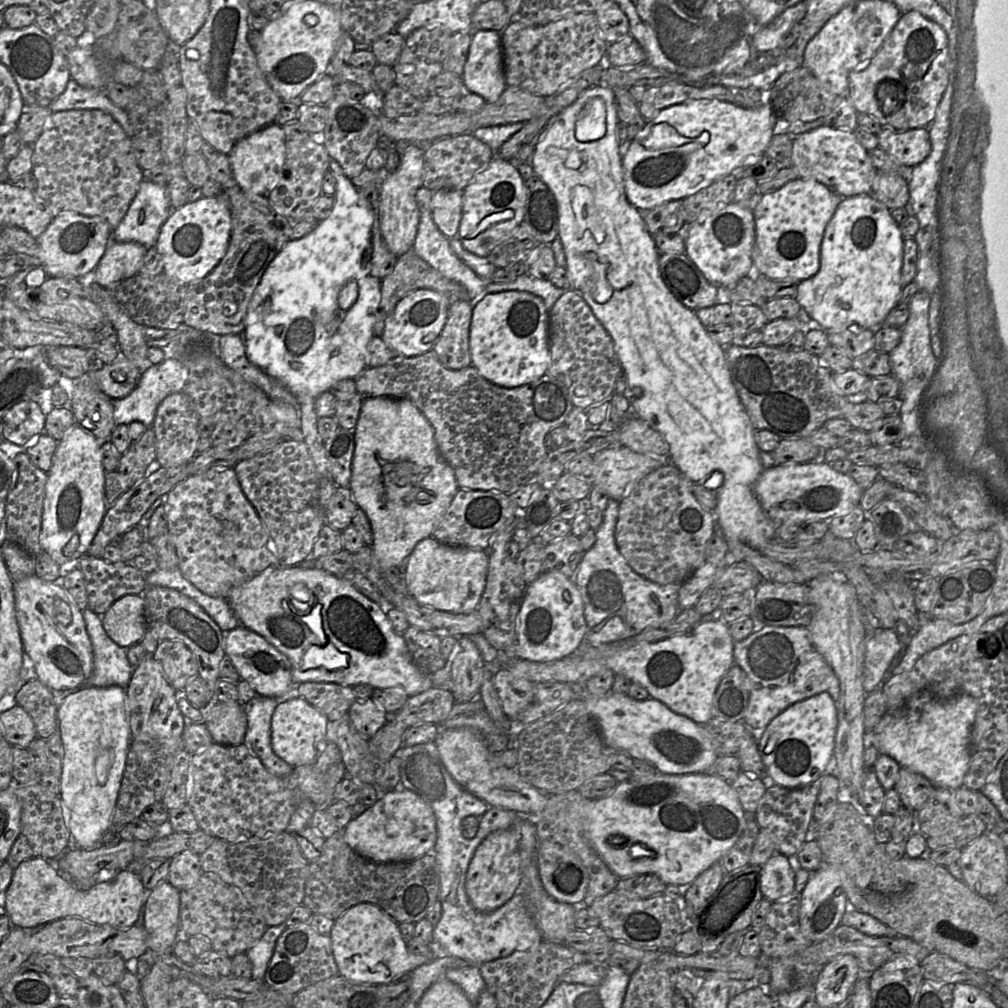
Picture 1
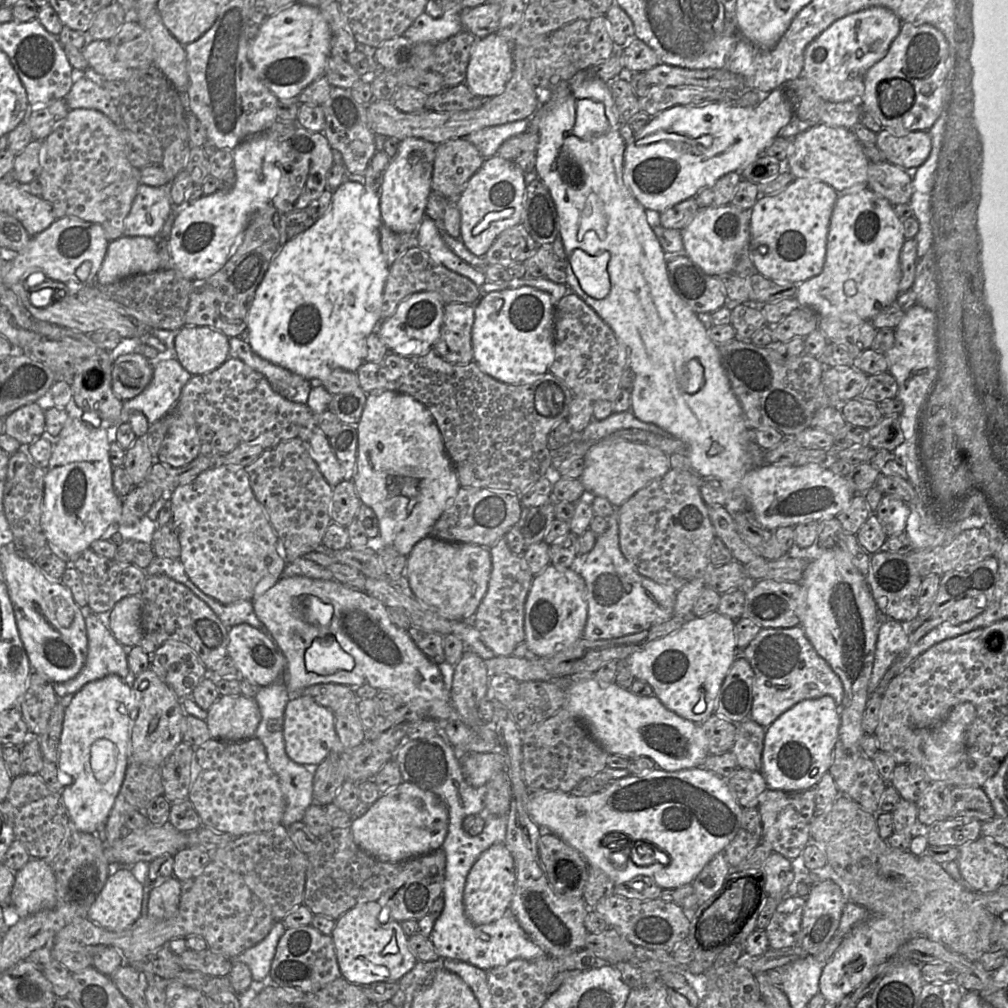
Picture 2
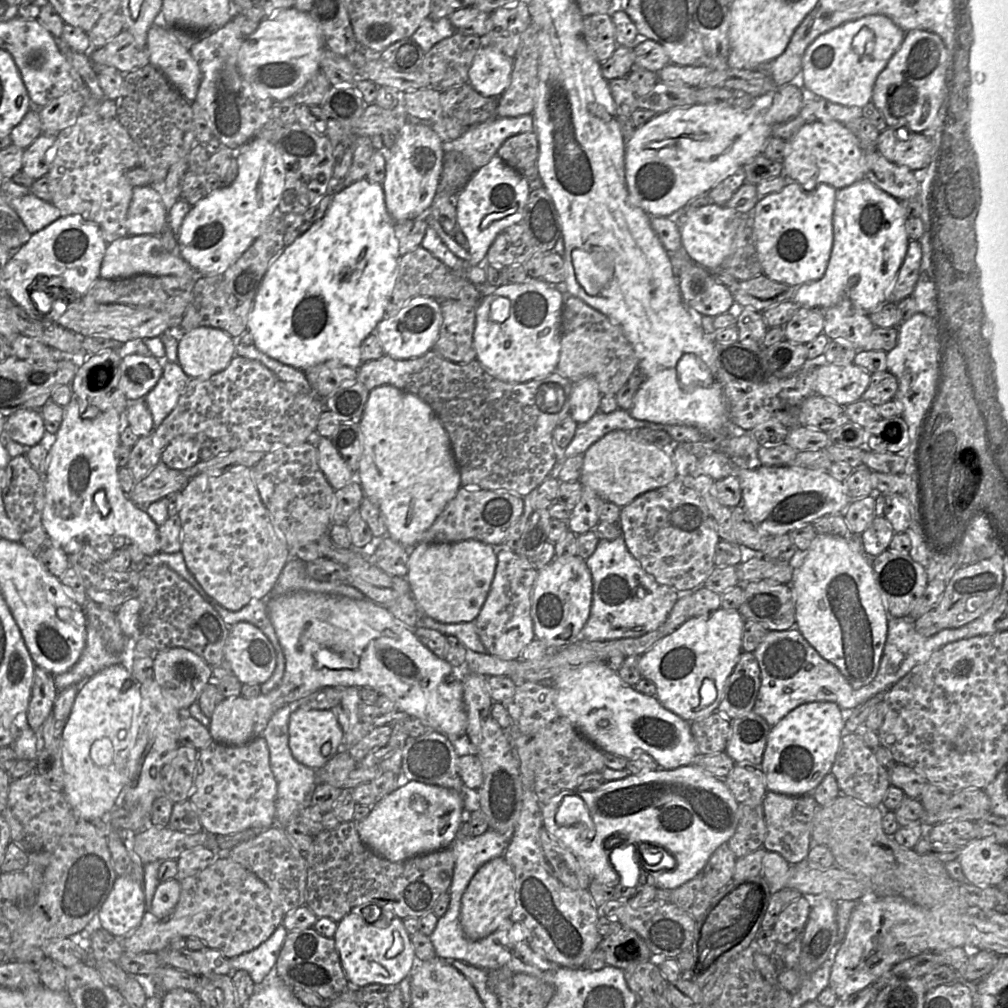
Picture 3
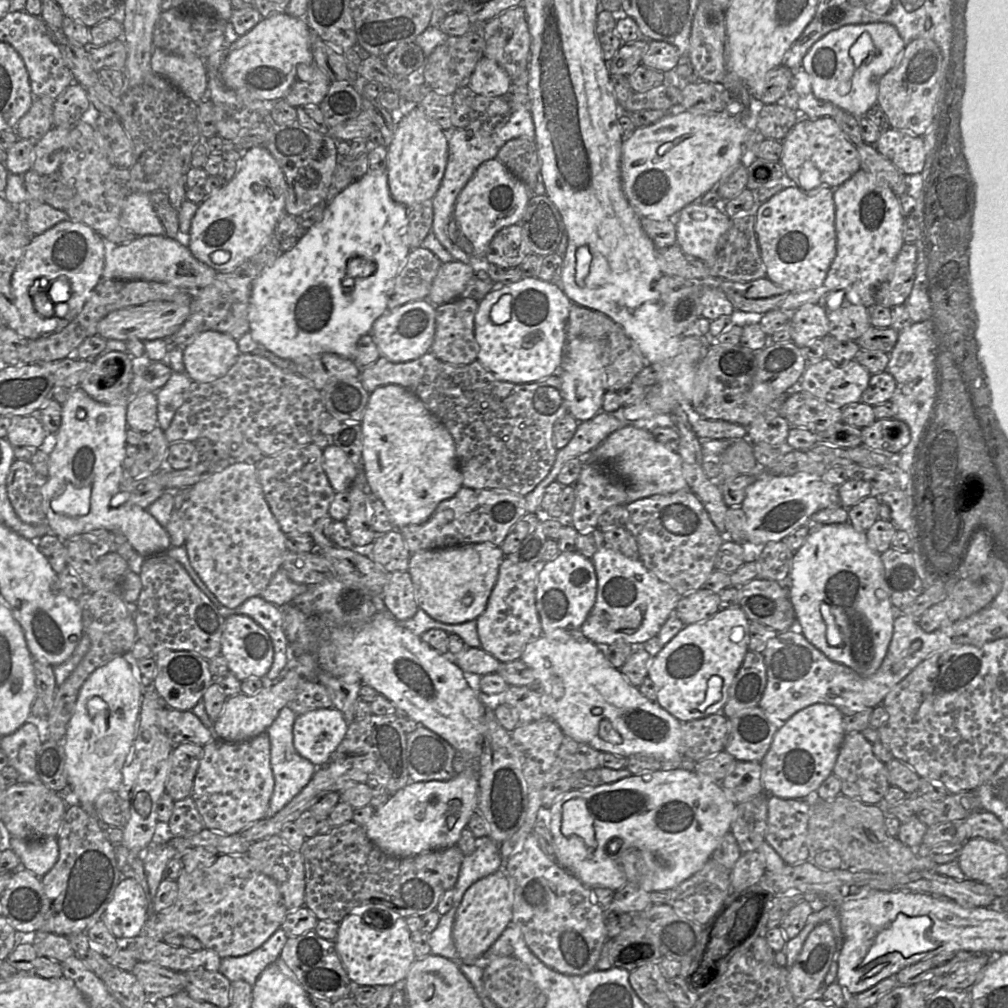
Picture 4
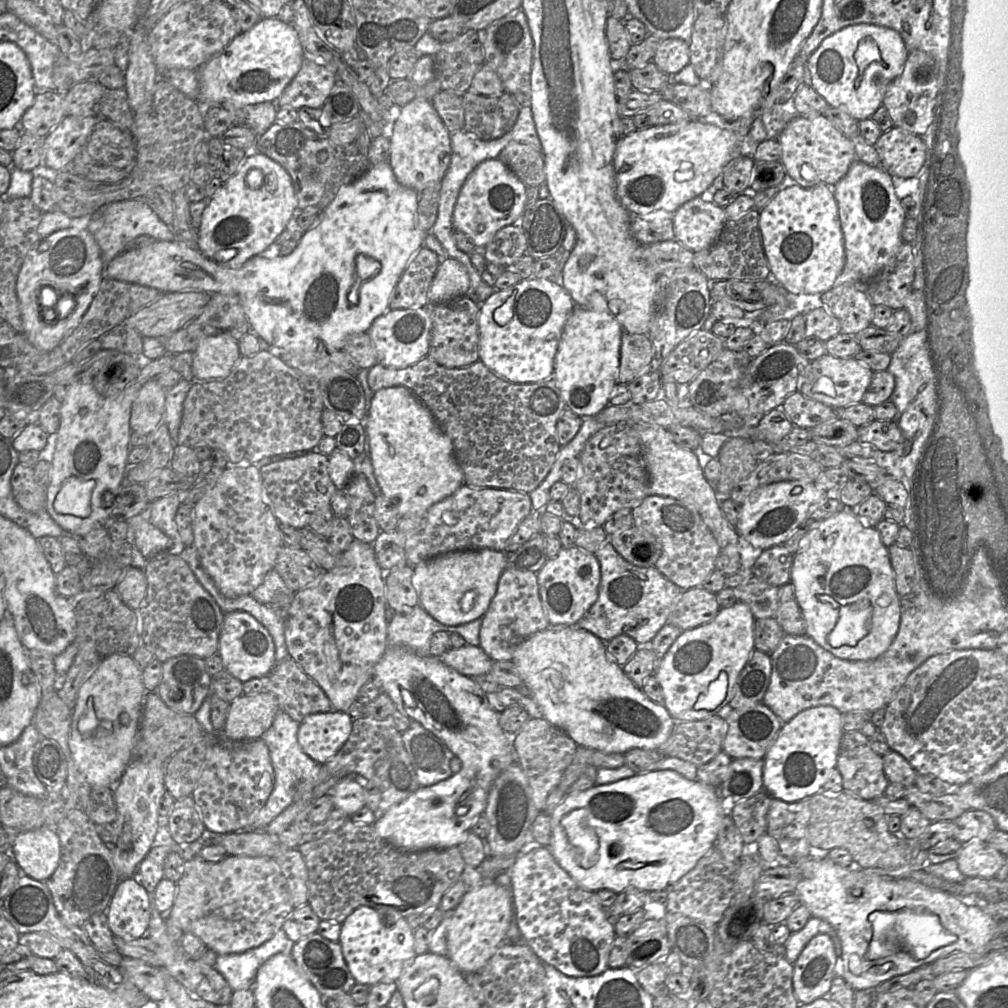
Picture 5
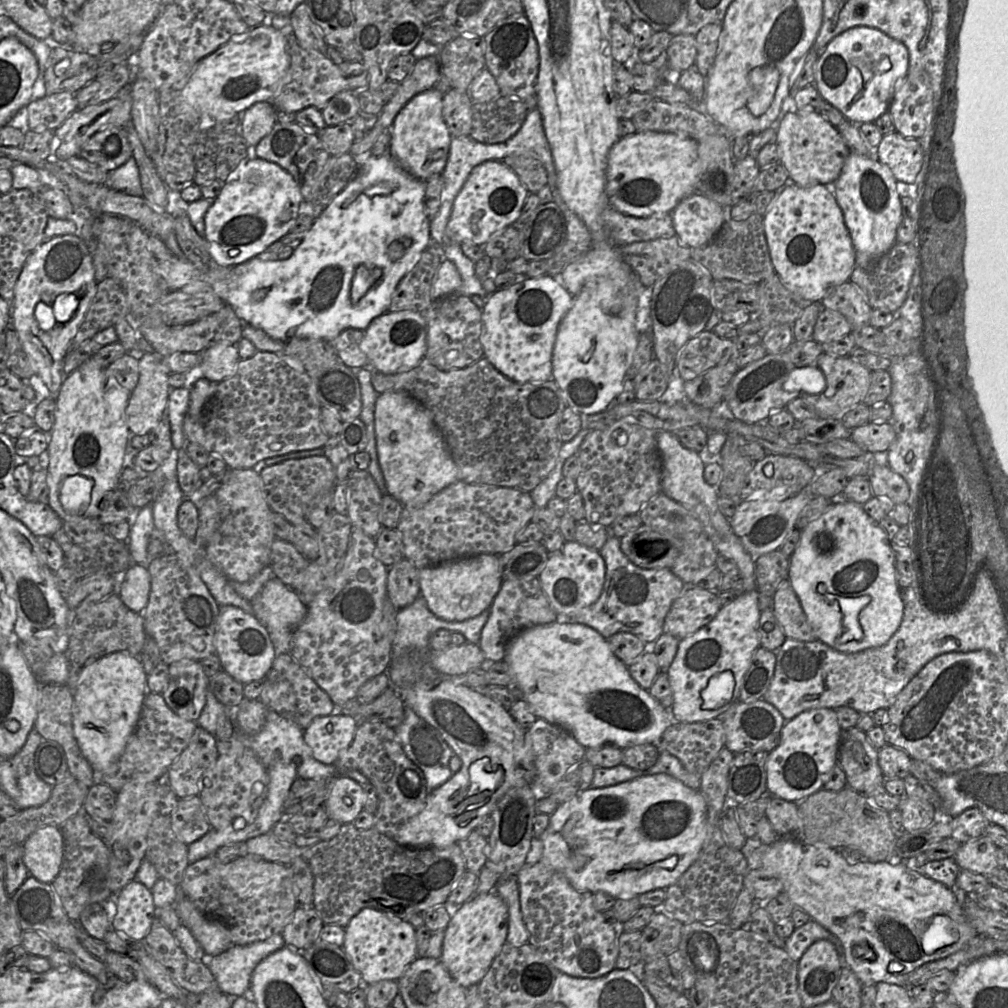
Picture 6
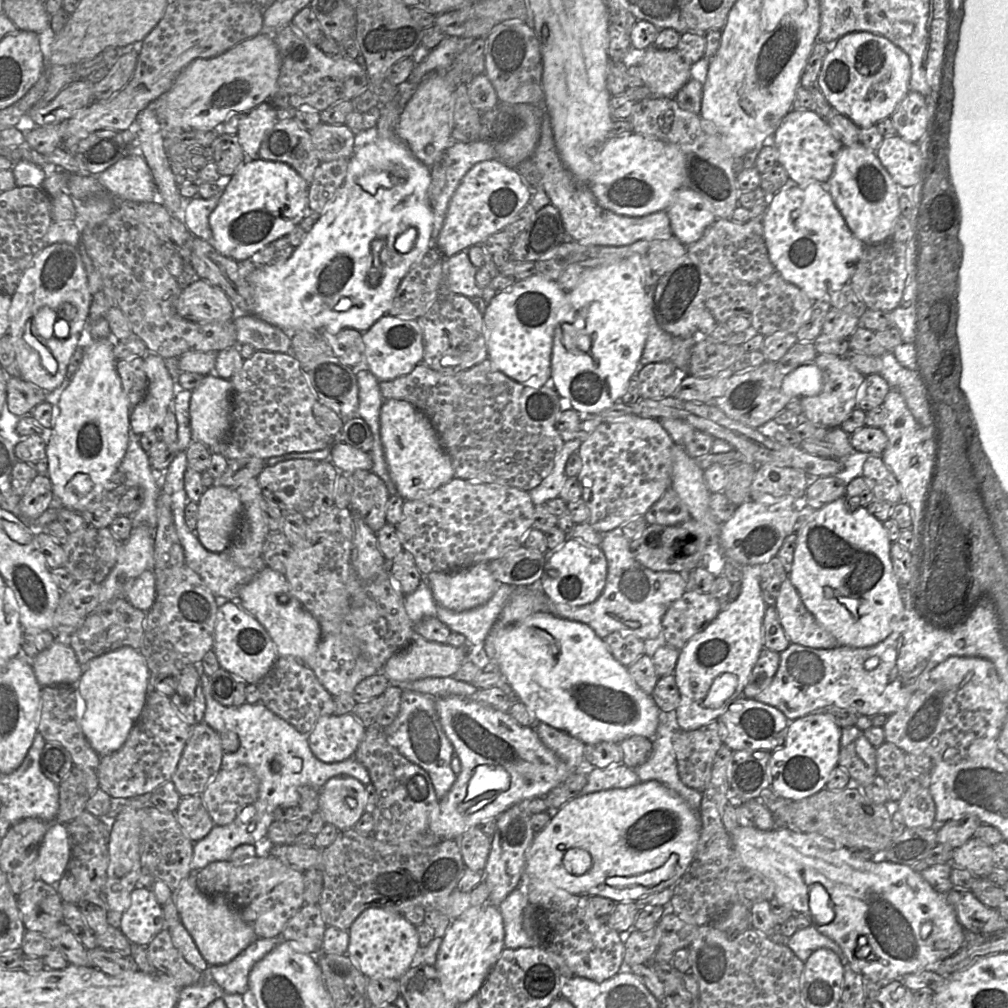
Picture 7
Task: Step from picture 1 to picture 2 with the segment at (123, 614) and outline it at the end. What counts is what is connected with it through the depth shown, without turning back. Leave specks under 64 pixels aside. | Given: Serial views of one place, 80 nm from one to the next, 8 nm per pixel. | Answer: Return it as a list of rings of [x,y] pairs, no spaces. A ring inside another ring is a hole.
[[[131,595],[119,600],[106,615],[106,625],[126,649],[139,644],[144,636],[141,629],[141,609],[141,596]]]

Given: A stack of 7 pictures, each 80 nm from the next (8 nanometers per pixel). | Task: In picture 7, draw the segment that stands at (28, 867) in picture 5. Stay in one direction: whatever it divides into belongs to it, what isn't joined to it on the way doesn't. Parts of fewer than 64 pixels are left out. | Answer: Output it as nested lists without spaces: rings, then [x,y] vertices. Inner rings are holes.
[[[50,822],[38,851],[35,870],[38,879],[56,885],[70,858],[70,841],[66,824]]]

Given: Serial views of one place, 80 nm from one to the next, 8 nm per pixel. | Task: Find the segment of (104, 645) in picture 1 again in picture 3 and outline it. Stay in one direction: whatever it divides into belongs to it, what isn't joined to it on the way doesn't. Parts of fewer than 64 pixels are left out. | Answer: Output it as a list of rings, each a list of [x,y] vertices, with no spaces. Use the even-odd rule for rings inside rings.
[[[86,625],[86,641],[79,660],[66,672],[54,676],[54,684],[58,691],[74,685],[83,684],[102,669],[114,664],[122,664],[132,673],[129,647],[126,653],[115,654],[106,650],[99,635],[91,625]]]

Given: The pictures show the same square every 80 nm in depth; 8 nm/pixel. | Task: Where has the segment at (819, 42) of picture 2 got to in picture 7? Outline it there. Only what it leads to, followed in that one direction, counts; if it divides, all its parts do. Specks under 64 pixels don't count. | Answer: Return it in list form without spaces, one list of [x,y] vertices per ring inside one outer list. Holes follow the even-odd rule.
[[[851,32],[831,45],[817,83],[833,109],[850,118],[860,129],[891,117],[910,91],[911,62],[907,53],[883,36]]]

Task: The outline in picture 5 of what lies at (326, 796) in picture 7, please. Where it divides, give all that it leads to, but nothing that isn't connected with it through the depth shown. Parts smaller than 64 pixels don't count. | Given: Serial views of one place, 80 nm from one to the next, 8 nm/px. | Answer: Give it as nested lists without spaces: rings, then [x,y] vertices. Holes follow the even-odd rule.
[[[346,777],[340,780],[328,793],[332,796],[334,808],[352,816],[366,805],[366,792],[363,785]]]

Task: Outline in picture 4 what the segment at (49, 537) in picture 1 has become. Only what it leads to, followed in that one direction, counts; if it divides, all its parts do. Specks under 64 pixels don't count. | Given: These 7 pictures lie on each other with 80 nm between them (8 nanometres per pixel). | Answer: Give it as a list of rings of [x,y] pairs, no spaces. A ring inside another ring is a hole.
[[[77,387],[62,405],[61,426],[57,432],[57,443],[49,455],[48,477],[44,487],[44,507],[46,524],[49,530],[60,539],[66,541],[80,537],[82,534],[96,530],[119,530],[127,541],[140,555],[148,556],[165,553],[171,546],[170,538],[165,528],[143,509],[129,500],[118,507],[111,507],[111,500],[121,491],[123,461],[126,452],[126,433],[128,430],[126,413],[129,400],[119,400],[111,404],[93,400],[84,390]]]

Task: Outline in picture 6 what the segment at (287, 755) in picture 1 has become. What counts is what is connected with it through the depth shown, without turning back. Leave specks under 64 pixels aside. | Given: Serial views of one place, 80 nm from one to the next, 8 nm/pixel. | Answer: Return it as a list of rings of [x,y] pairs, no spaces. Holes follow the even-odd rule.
[[[337,711],[316,717],[304,729],[304,741],[317,761],[333,764],[352,743],[359,723],[356,717]]]

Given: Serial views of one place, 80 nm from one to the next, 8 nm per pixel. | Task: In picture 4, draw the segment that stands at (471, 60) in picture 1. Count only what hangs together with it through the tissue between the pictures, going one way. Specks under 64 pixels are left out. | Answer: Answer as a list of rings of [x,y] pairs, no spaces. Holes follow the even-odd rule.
[[[484,56],[477,63],[468,86],[479,95],[507,97],[511,82],[504,69]]]

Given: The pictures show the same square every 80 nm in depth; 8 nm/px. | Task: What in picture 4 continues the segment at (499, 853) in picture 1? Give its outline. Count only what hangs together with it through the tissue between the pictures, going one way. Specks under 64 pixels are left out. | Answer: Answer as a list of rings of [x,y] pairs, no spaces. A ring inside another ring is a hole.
[[[503,869],[473,883],[458,906],[452,937],[460,962],[478,962],[511,923],[515,881]]]

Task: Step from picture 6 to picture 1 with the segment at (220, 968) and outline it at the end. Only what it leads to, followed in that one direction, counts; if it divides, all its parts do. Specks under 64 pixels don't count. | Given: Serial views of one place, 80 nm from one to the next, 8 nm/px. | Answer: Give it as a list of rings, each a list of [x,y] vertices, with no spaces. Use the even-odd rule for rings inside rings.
[[[285,923],[269,926],[260,940],[245,952],[253,965],[252,979],[264,982],[265,973],[274,953],[276,941],[285,930]]]

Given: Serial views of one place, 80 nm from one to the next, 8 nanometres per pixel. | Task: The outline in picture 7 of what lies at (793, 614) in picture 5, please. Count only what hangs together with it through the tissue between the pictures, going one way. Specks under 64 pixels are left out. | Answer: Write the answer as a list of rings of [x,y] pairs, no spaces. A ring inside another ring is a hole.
[[[789,577],[782,583],[774,607],[791,643],[818,649],[840,646],[835,637],[807,610]]]

